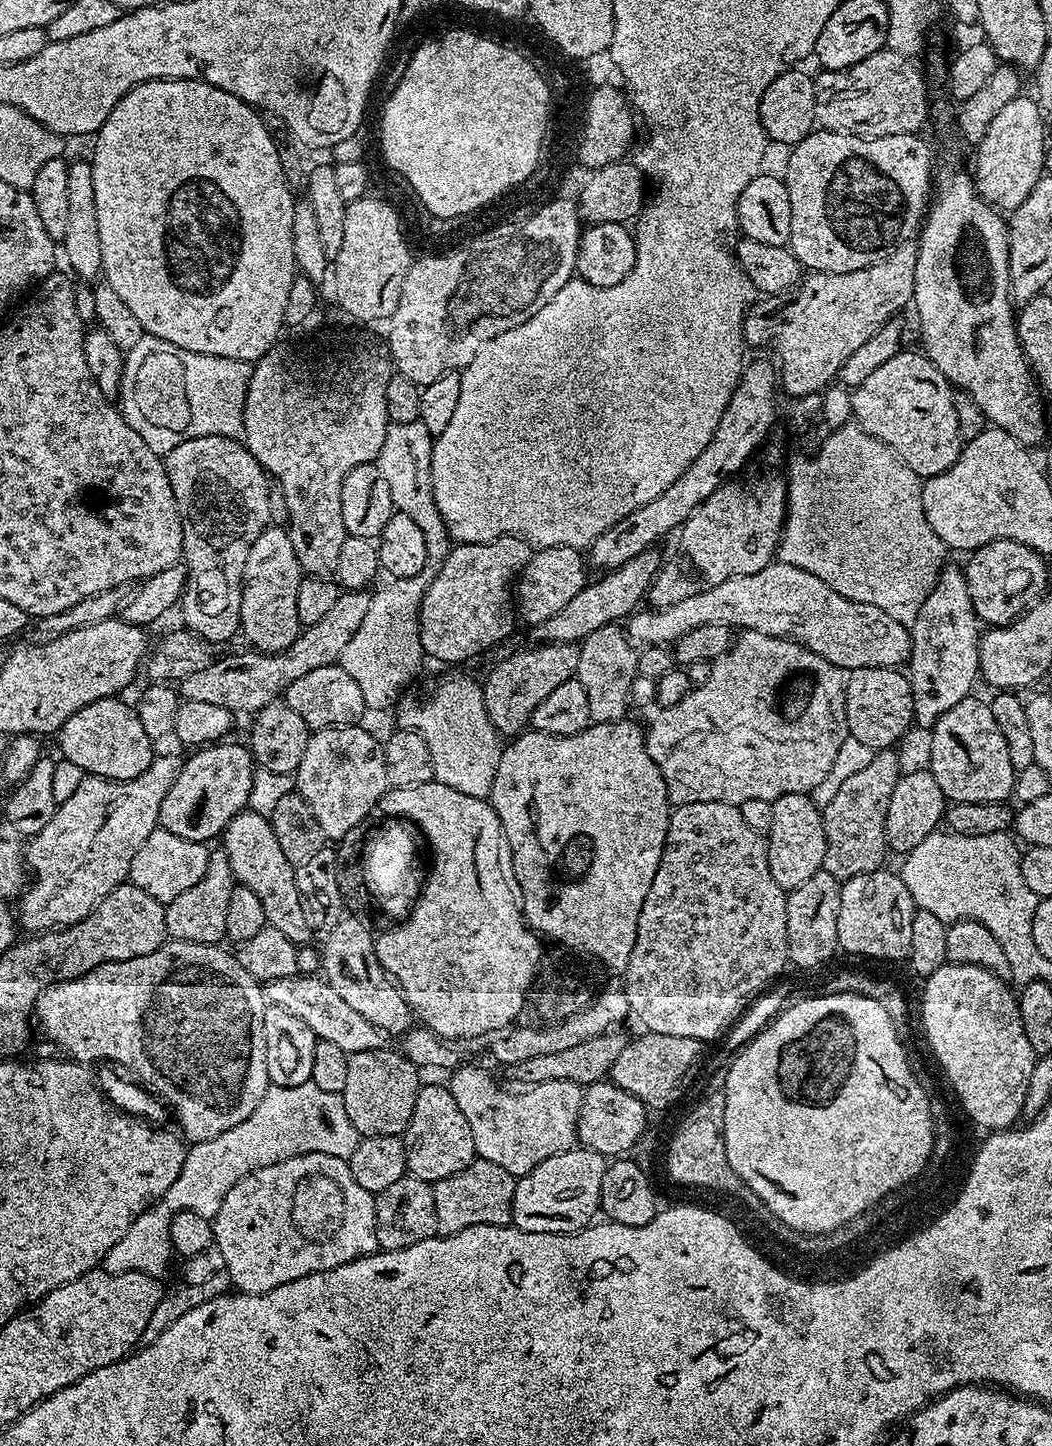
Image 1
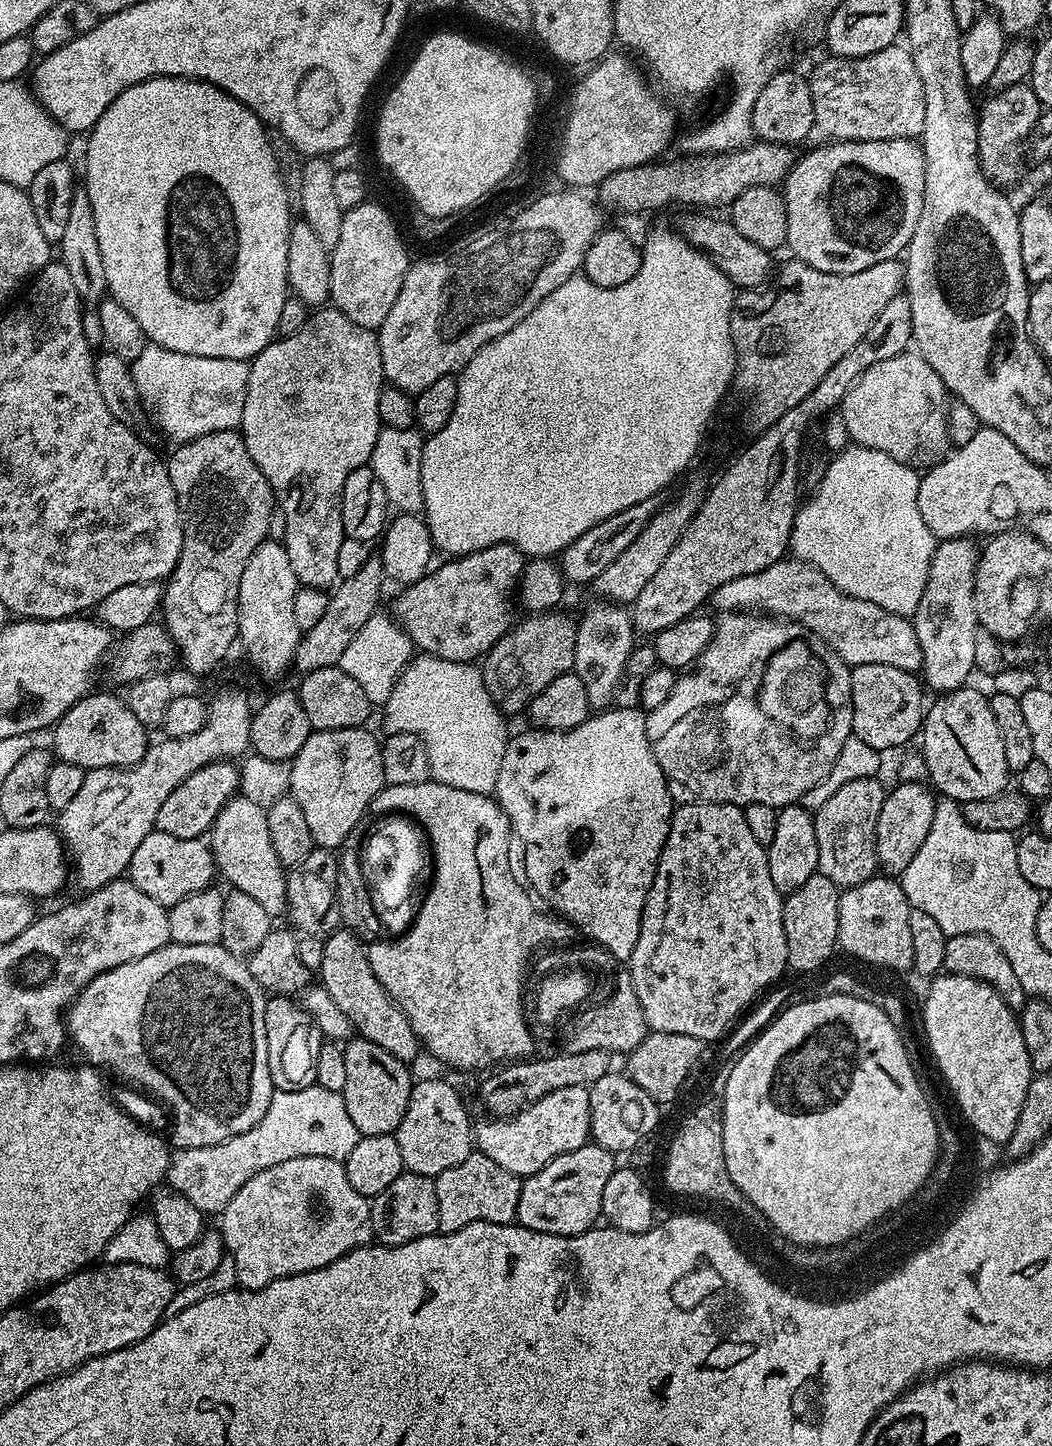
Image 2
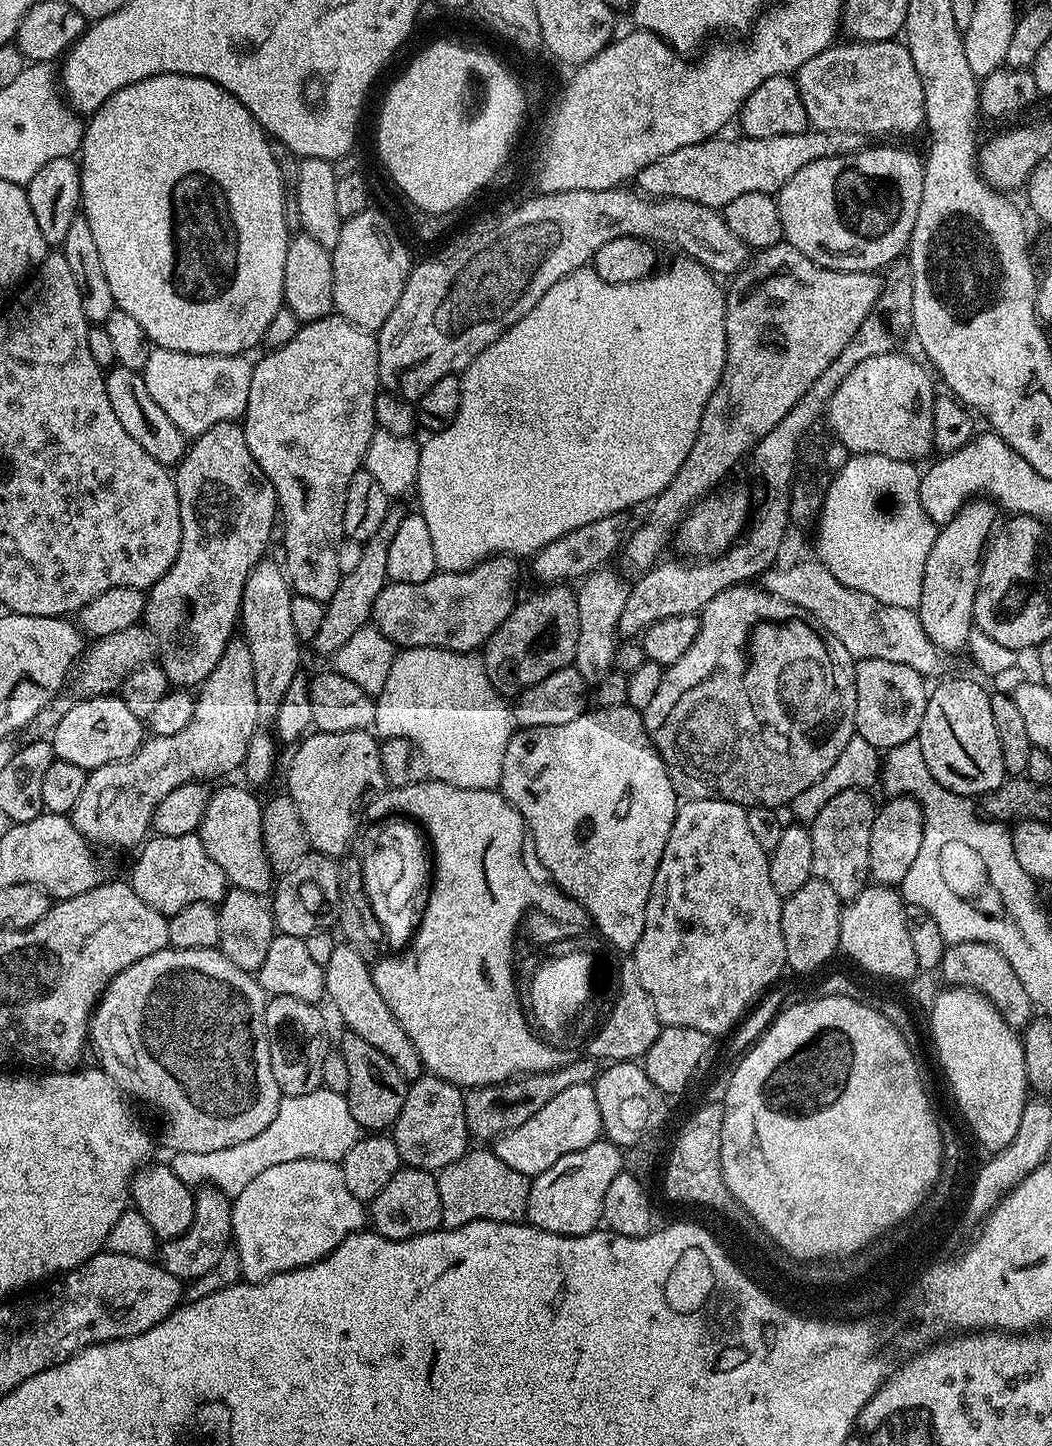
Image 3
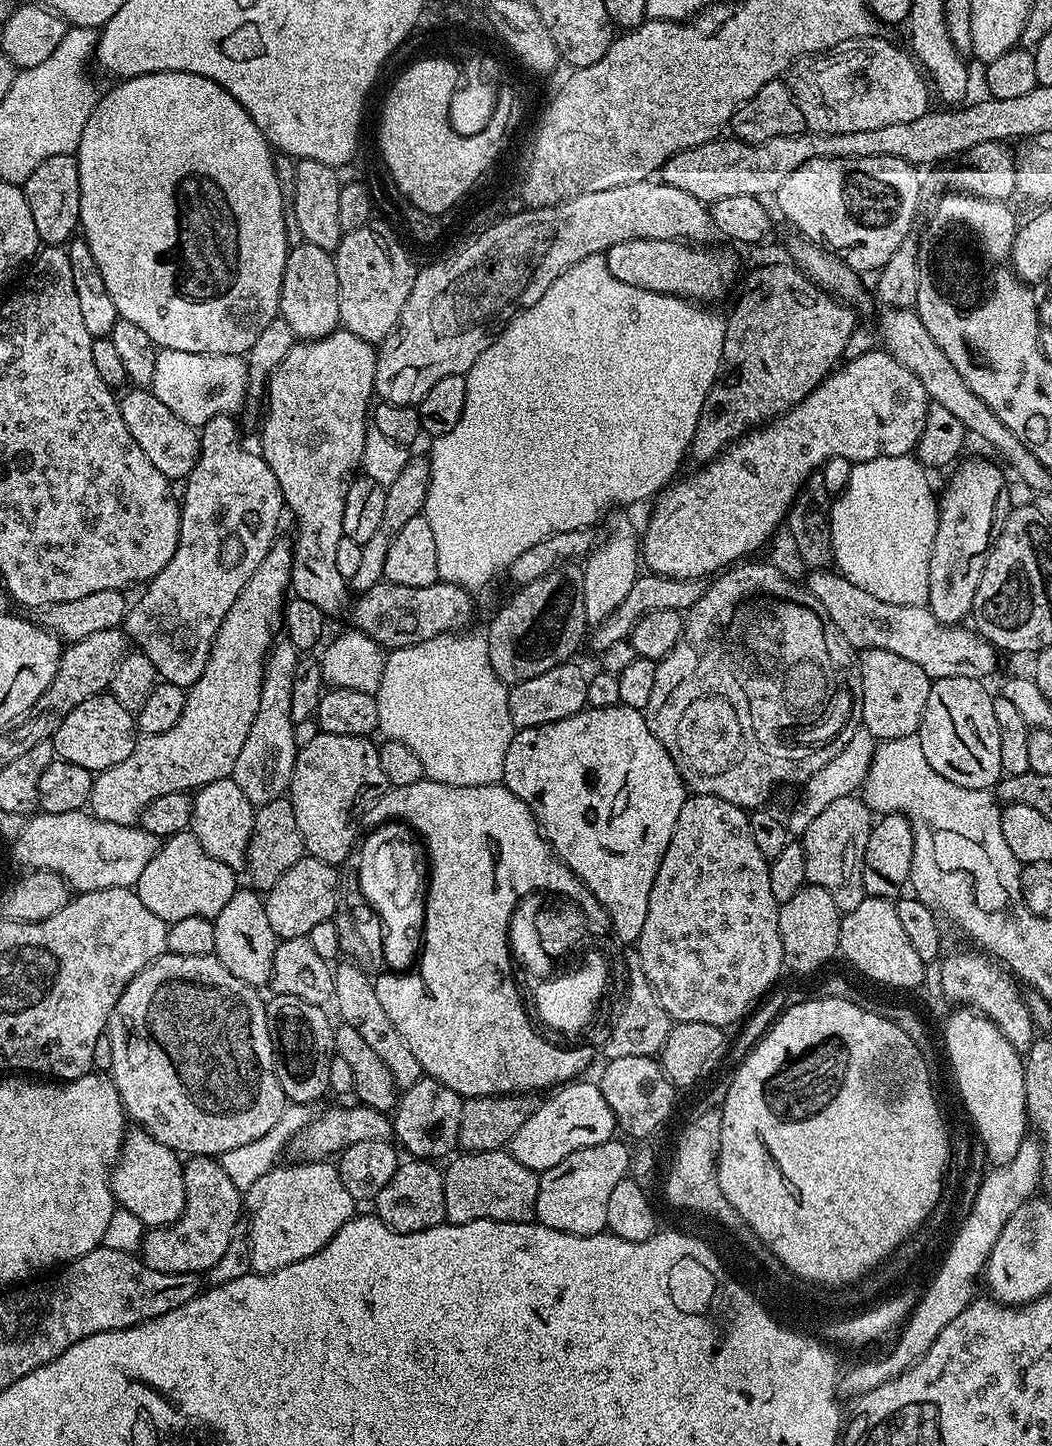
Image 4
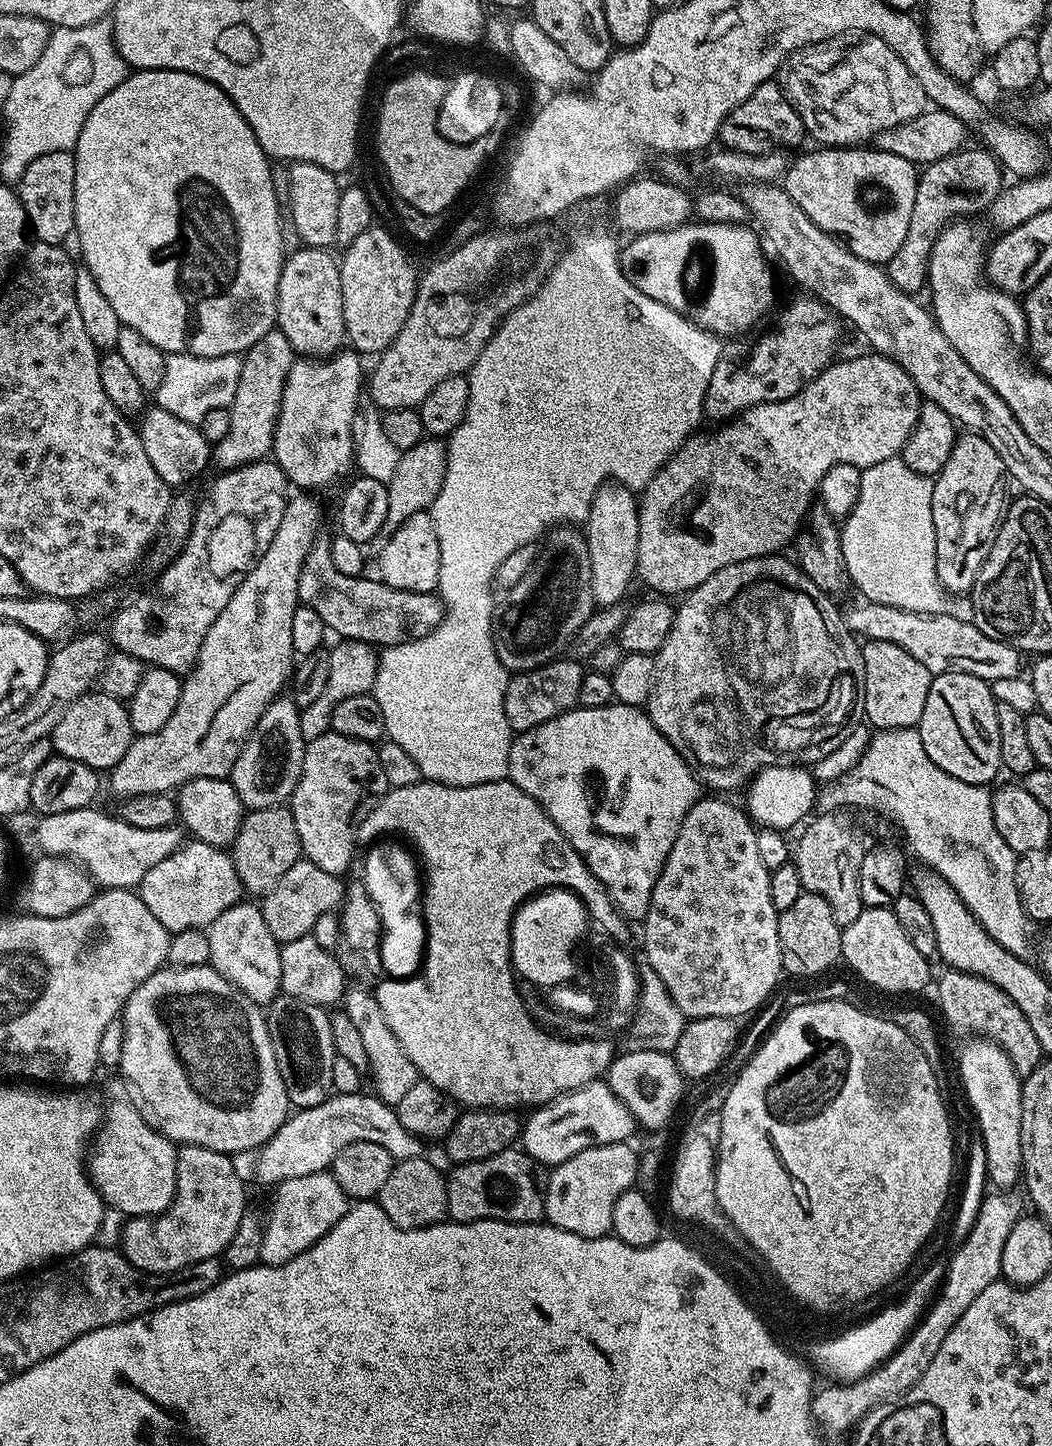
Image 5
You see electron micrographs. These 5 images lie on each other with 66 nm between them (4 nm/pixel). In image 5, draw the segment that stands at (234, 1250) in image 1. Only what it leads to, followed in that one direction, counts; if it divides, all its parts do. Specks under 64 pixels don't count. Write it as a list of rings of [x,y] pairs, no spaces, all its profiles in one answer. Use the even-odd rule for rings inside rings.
[[[331,1171],[306,1174],[302,1178],[290,1178],[275,1185],[272,1205],[266,1208],[264,1233],[260,1243],[259,1263],[285,1264],[290,1258],[298,1258],[314,1242],[318,1242],[331,1228],[335,1228],[338,1218],[349,1215],[350,1197],[338,1186]]]

